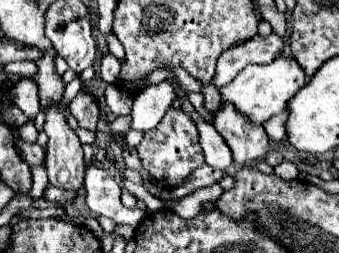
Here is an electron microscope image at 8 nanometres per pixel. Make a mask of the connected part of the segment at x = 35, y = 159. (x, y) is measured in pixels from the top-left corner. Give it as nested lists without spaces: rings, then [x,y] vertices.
[[[17,143],[17,149],[21,151],[23,159],[31,165],[31,167],[37,167],[37,165],[43,165],[45,163],[45,149],[39,147],[39,145],[29,145],[29,143]]]

